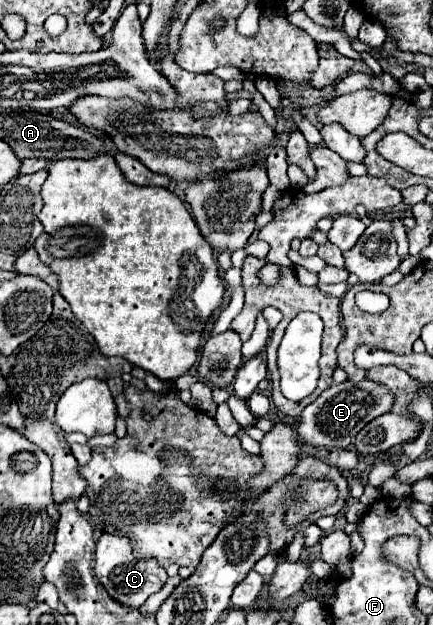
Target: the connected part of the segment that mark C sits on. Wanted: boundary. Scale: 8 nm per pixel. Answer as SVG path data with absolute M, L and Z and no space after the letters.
M103 533L97 541L97 553L95 553L95 575L103 583L103 587L109 591L111 597L121 601L129 607L141 607L145 599L159 591L161 585L167 579L165 569L157 563L157 559L137 559L131 551L129 537Z

